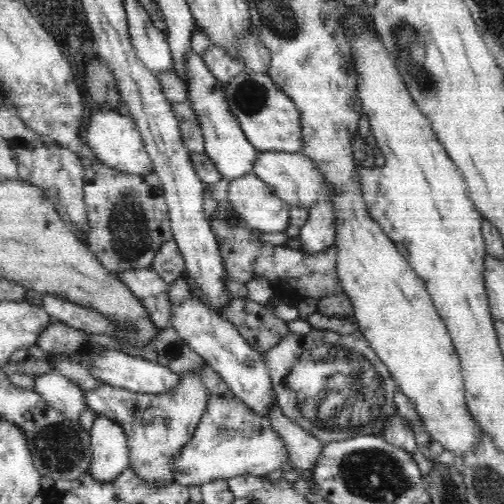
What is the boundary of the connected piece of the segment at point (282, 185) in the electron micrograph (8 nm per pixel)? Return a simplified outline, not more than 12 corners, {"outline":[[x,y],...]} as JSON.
{"outline":[[261,151],[253,173],[291,205],[324,199],[324,175],[304,153]]}

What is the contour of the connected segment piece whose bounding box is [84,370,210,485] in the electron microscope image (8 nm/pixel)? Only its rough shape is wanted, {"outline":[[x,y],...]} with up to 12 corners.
{"outline":[[198,372],[160,394],[110,385],[86,406],[126,433],[129,468],[175,483],[210,394]]}

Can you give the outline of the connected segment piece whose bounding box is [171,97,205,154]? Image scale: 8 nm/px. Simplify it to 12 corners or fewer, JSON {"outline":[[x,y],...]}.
{"outline":[[171,101],[191,154],[205,153],[203,132],[189,102]]}

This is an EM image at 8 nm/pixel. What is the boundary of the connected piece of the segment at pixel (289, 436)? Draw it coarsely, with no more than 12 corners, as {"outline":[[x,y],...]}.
{"outline":[[276,402],[266,417],[284,439],[291,465],[318,465],[323,442],[291,421]]}

